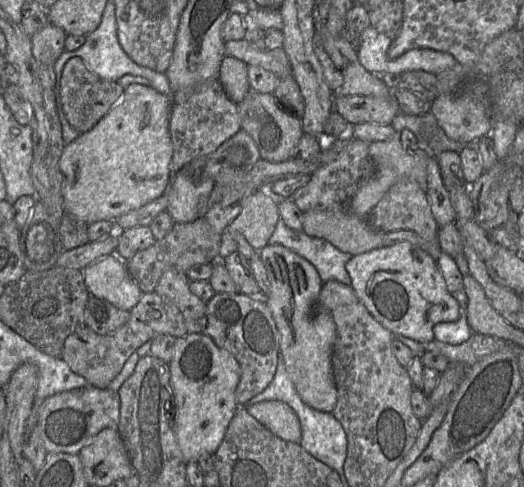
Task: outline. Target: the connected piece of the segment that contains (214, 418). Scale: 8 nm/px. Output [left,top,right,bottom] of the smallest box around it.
[169,333,240,462]

